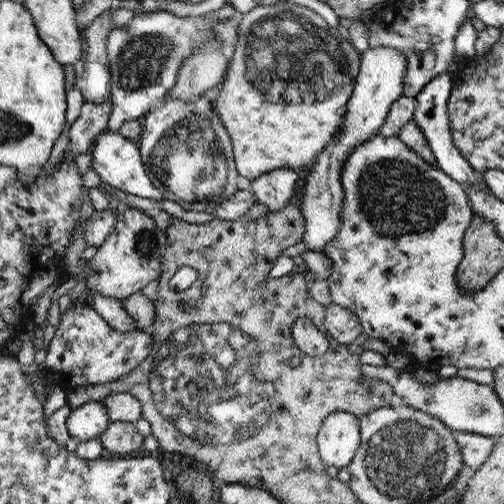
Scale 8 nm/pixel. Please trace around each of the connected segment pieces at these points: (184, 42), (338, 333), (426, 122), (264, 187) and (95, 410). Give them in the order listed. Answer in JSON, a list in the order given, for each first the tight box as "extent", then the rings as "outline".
[{"extent":[106,10,241,132],"outline":[[[166,10],[135,13],[128,25],[115,27],[107,36],[107,53],[111,72],[111,99],[113,107],[106,131],[116,132],[129,120],[142,119],[150,111],[158,108],[165,102],[166,96],[170,94],[171,88],[178,82],[179,70],[188,56],[193,55],[197,46],[207,42],[209,38],[218,36],[223,42],[223,52],[228,58],[232,58],[235,51],[235,43],[239,38],[239,21],[241,16],[229,16],[228,19],[218,17],[217,12],[210,12],[201,16],[174,15]]]},{"extent":[324,303,363,345],"outline":[[[331,303],[325,307],[324,327],[342,345],[350,345],[363,337],[363,326],[356,313],[343,305]]]},{"extent":[413,73,492,196],"outline":[[[442,73],[433,78],[415,96],[417,105],[413,119],[418,121],[419,128],[425,133],[440,169],[443,169],[448,176],[454,177],[466,188],[470,185],[478,185],[484,189],[484,192],[488,192],[492,196],[487,184],[483,182],[482,174],[471,167],[471,163],[463,156],[463,153],[459,151],[459,147],[451,139],[451,117],[446,108],[450,92],[452,92],[452,73]]]},{"extent":[250,167,296,214],"outline":[[[290,167],[265,172],[256,180],[250,180],[250,192],[256,197],[256,204],[265,205],[267,214],[283,211],[286,202],[294,196],[296,170]]]},{"extent":[66,401,110,443],"outline":[[[103,401],[89,402],[73,409],[66,421],[69,436],[79,443],[100,438],[110,424],[110,413]]]}]

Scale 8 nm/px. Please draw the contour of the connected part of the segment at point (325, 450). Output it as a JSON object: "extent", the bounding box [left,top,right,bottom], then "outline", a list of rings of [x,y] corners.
{"extent":[317,411,362,469],"outline":[[[338,411],[329,414],[317,432],[317,447],[323,462],[341,469],[348,467],[362,446],[359,417]]]}

